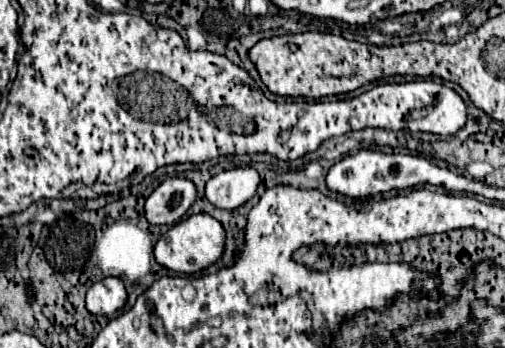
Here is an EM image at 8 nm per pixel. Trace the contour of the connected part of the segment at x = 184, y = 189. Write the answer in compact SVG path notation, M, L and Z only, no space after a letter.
M170 177L160 183L146 199L146 219L152 225L172 225L192 207L196 201L196 185L188 179Z

